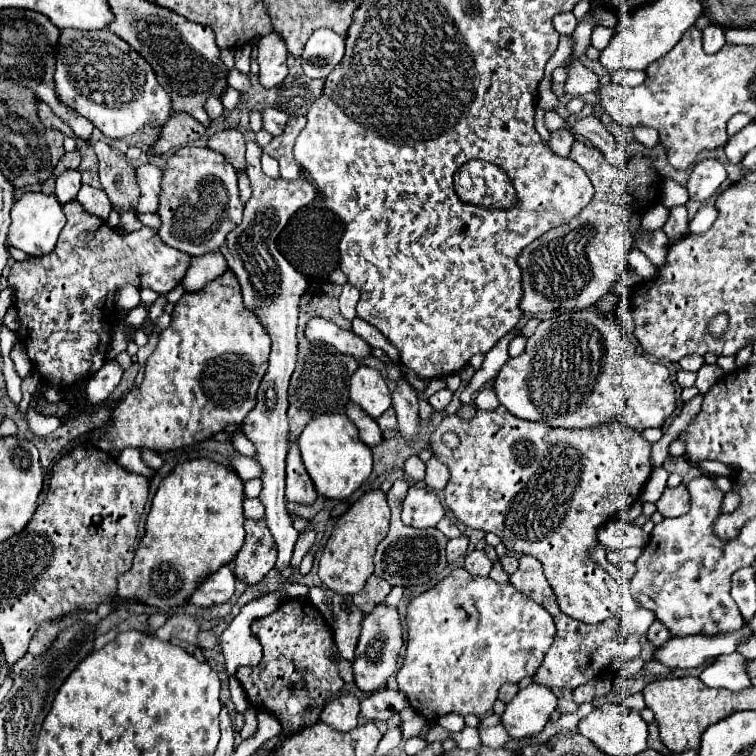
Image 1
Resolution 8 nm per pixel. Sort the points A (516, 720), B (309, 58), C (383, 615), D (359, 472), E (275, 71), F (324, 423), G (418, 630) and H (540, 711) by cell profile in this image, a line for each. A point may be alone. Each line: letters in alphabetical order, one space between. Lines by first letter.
A H
B
C
D F
E
G

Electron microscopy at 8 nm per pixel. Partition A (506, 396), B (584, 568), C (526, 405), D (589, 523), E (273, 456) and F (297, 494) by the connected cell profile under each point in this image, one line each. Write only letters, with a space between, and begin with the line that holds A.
A C
B D
E
F

